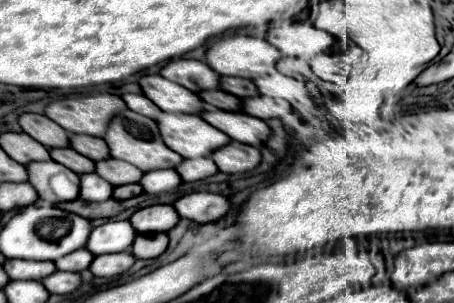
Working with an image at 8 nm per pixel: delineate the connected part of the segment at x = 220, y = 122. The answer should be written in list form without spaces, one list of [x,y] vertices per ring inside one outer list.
[[[206,107],[206,111],[200,117],[216,129],[224,131],[230,139],[252,147],[262,147],[272,133],[266,121],[256,119],[252,115],[244,115],[240,111],[220,111],[216,107]]]

